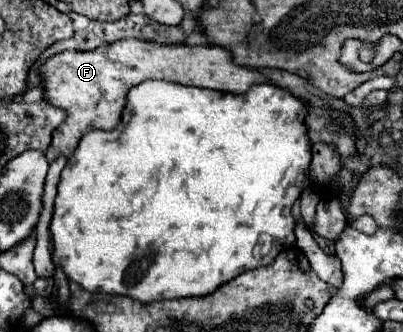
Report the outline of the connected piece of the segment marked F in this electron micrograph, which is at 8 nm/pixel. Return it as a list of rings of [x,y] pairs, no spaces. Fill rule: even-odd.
[[[119,40],[93,52],[61,52],[41,66],[45,80],[45,98],[67,112],[67,120],[55,130],[47,158],[53,162],[59,154],[71,156],[79,138],[87,130],[113,130],[123,116],[127,92],[145,80],[171,80],[185,86],[211,88],[219,92],[245,94],[253,84],[269,84],[271,80],[259,70],[233,62],[229,50],[221,46],[185,46],[157,44],[143,40]]]

